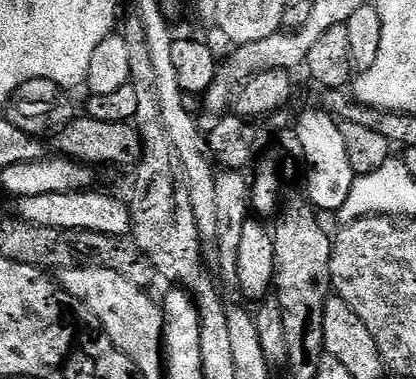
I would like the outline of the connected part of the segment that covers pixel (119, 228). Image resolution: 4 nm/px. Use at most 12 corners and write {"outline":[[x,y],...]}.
{"outline":[[94,192],[17,199],[17,217],[40,228],[131,233],[129,205]]}

